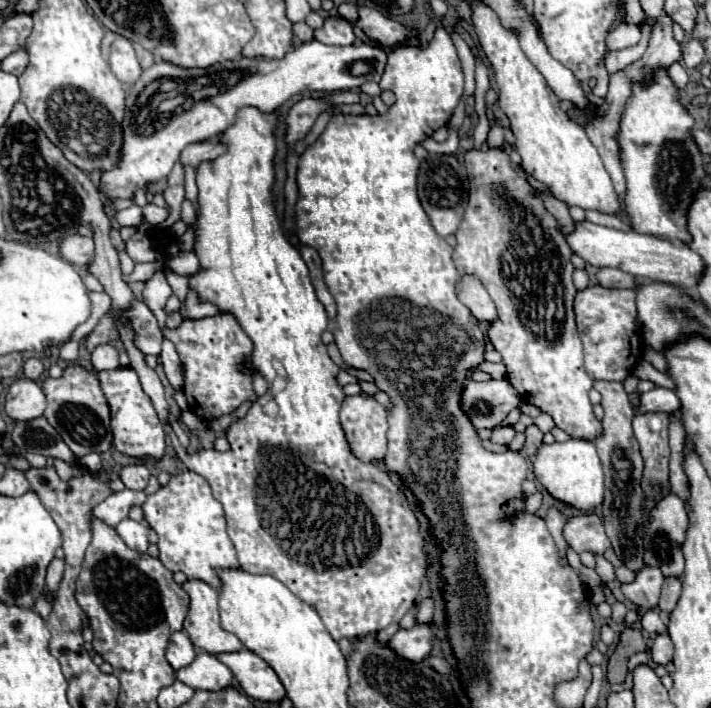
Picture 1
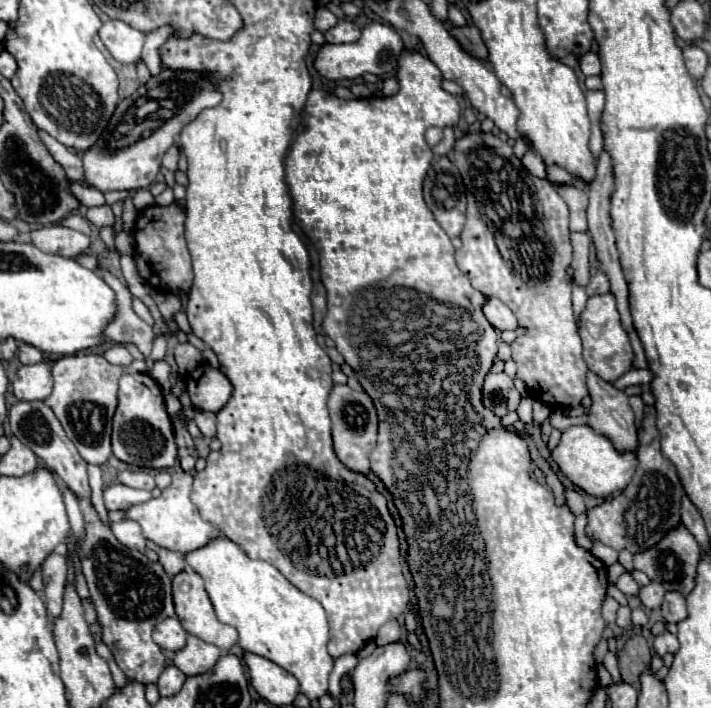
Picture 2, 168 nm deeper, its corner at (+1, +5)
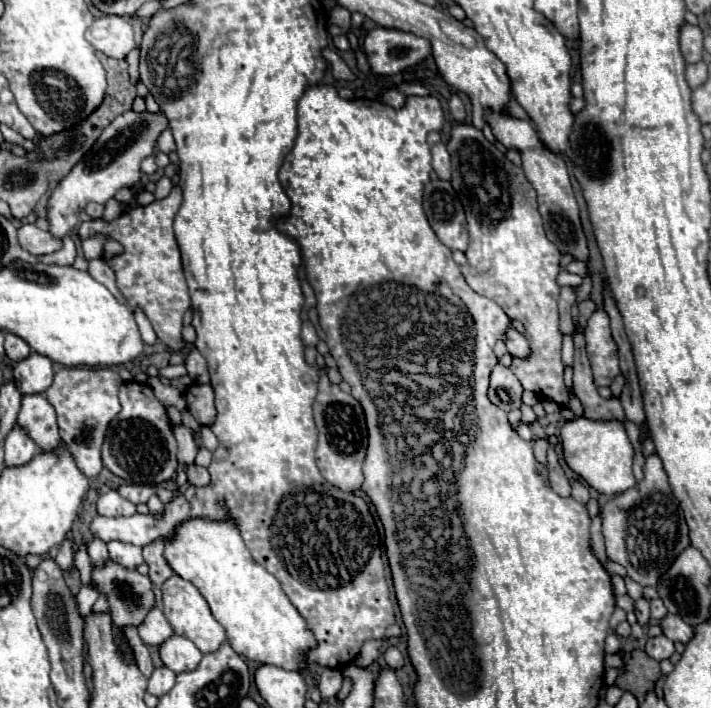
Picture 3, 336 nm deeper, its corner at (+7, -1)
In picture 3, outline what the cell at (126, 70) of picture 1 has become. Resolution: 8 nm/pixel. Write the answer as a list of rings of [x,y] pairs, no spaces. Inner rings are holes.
[[[100,16],[86,30],[86,40],[110,58],[126,58],[134,48],[132,24],[124,16]]]

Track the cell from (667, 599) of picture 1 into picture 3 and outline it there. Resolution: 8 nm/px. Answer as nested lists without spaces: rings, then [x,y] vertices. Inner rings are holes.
[[[668,614],[662,622],[660,622],[664,634],[674,640],[674,642],[690,642],[690,638],[694,636],[694,628],[688,626],[680,616]]]

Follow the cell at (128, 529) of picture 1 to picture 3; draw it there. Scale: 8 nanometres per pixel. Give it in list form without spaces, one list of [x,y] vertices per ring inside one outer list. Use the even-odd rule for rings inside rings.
[[[108,542],[108,552],[110,552],[110,560],[124,566],[124,568],[138,568],[144,560],[142,560],[142,548],[134,546],[134,544],[124,544],[124,542]]]

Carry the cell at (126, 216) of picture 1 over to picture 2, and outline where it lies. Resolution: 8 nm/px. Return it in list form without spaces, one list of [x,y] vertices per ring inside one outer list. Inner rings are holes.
[[[72,182],[72,192],[78,196],[78,200],[84,206],[104,206],[106,204],[102,192],[96,188],[82,188],[78,182]]]

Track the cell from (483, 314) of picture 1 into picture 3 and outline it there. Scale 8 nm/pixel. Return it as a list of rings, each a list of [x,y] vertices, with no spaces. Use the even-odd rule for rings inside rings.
[[[508,328],[506,332],[506,348],[508,352],[514,356],[514,358],[528,358],[530,356],[530,346],[528,346],[528,340],[516,332],[514,328]]]

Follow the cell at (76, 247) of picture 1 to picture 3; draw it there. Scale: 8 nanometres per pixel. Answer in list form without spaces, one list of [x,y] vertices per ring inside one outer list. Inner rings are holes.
[[[24,224],[18,230],[18,240],[22,248],[26,248],[30,254],[50,254],[62,248],[62,240],[54,238],[50,232],[36,228],[34,224]]]

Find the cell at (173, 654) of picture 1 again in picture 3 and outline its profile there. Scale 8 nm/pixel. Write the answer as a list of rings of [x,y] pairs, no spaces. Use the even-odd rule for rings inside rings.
[[[154,606],[148,612],[146,620],[138,626],[138,634],[140,634],[140,638],[142,638],[144,644],[156,644],[156,646],[160,646],[164,640],[168,640],[174,634],[174,630],[168,624],[168,620],[162,614],[162,610]]]

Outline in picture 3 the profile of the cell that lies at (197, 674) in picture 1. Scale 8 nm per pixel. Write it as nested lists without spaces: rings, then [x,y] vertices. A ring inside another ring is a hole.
[[[174,634],[170,640],[166,640],[166,644],[160,646],[160,658],[172,672],[180,674],[194,670],[202,660],[202,652],[188,638]]]

